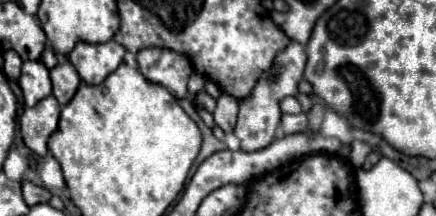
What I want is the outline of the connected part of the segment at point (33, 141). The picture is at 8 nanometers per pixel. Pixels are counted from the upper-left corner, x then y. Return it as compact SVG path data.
M54 95L44 97L36 107L30 107L20 117L20 133L24 143L38 155L48 153L48 139L56 131L60 119L60 105Z

